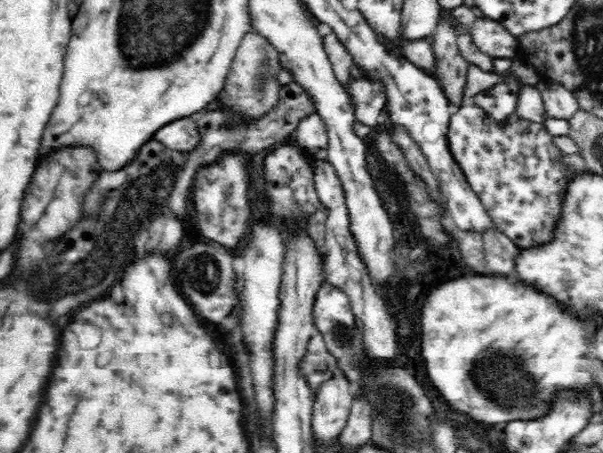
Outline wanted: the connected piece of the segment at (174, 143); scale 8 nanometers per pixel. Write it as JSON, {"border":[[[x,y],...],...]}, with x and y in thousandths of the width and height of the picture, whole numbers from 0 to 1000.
{"border":[[[320,258],[285,267],[282,276],[269,280],[269,289],[262,285],[255,294],[255,305],[275,327],[295,333],[305,344],[315,344],[333,320],[332,291],[328,291],[328,278]]]}

